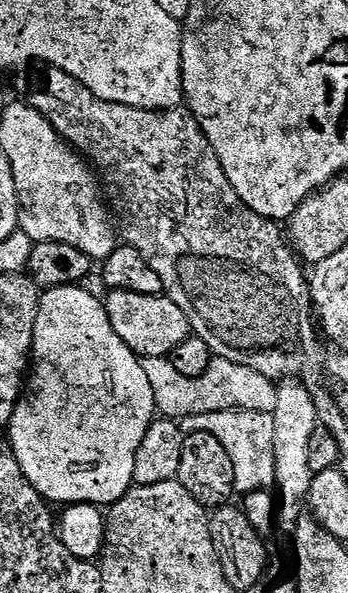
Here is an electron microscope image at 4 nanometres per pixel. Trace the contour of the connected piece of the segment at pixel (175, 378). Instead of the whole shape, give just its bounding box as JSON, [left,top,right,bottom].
[141,357,276,419]

